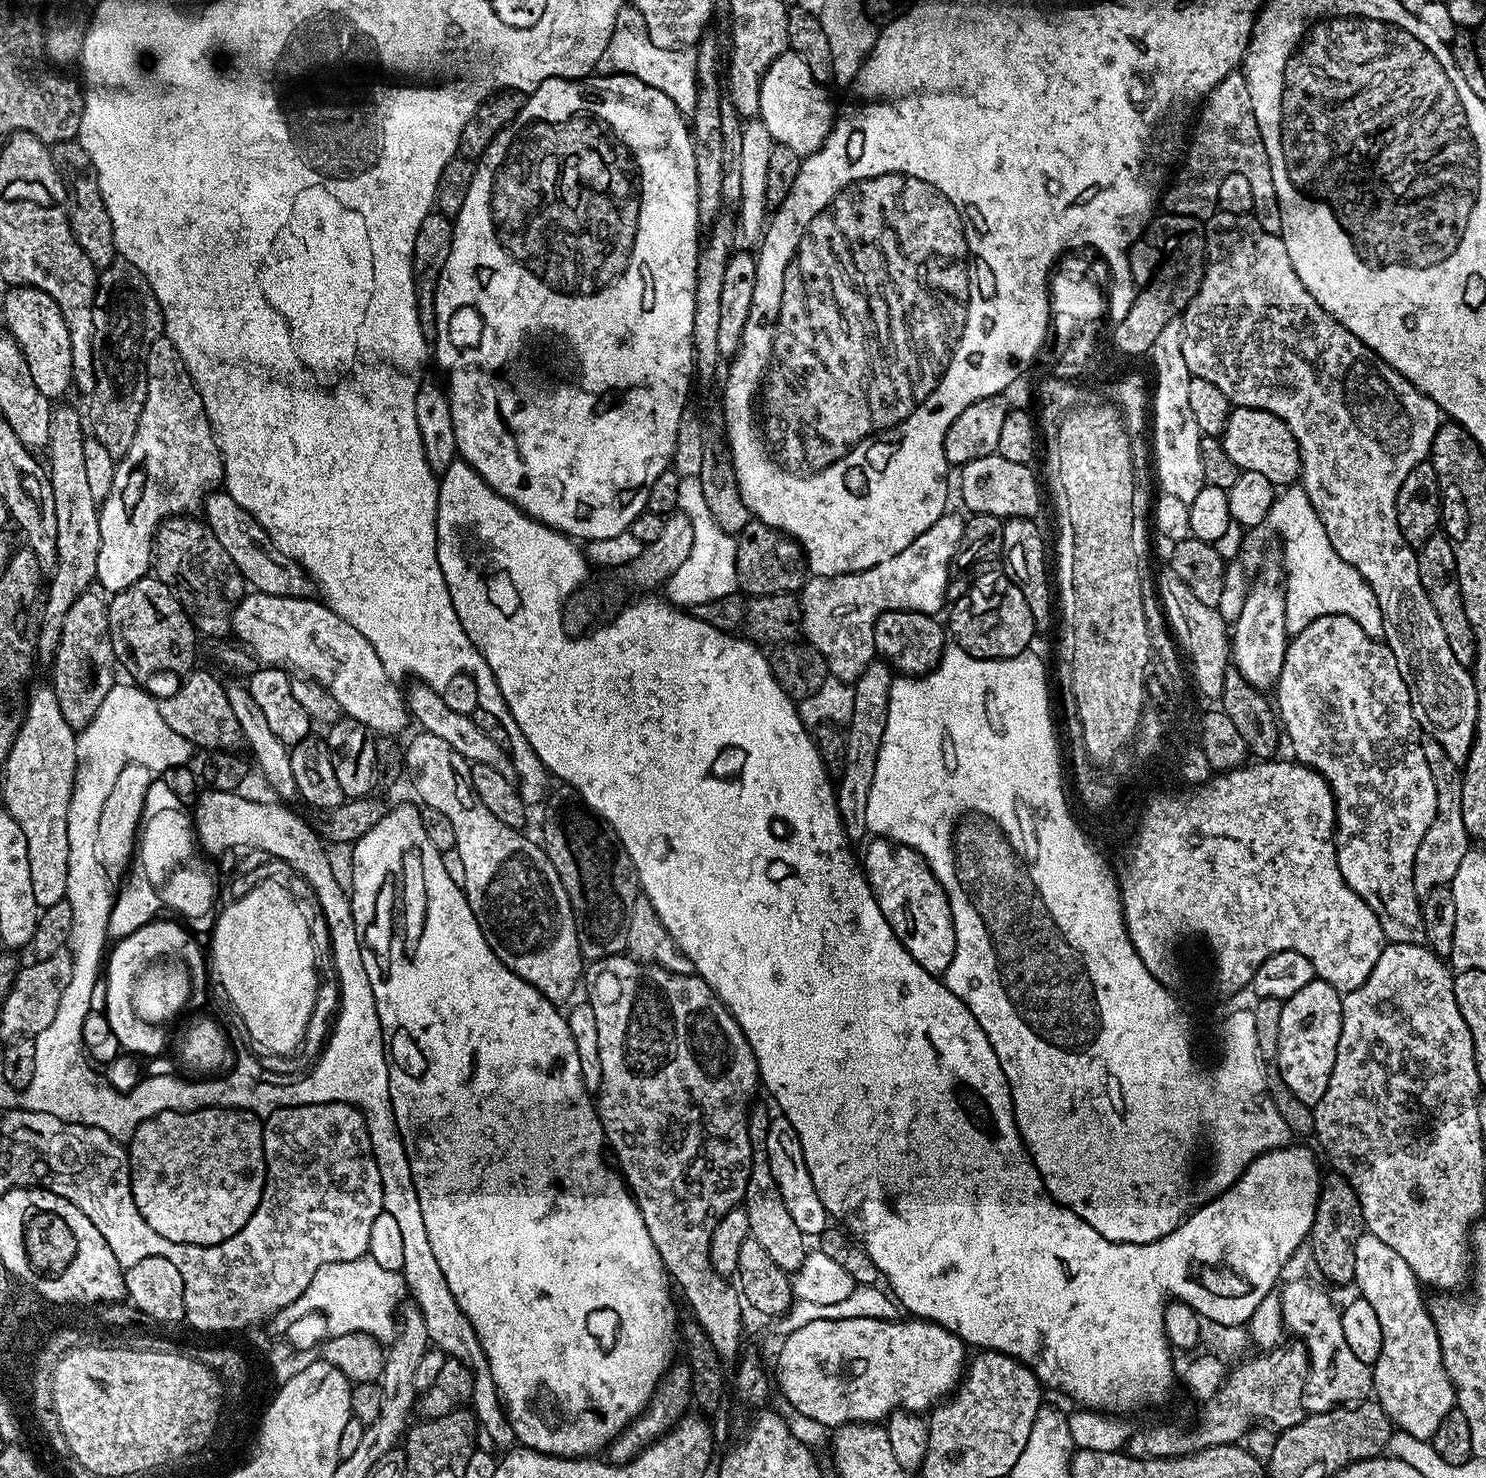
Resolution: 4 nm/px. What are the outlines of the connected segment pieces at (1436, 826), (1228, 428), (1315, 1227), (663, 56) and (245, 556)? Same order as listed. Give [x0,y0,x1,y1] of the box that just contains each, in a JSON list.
[[1414,735,1470,898],[1222,407,1300,486],[1310,1170,1366,1284],[598,6,698,118],[202,490,310,597]]

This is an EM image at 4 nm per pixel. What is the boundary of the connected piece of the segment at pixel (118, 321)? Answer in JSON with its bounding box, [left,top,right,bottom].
[86,259,164,458]

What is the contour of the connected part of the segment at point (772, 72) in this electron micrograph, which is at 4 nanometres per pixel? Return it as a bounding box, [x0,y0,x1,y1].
[758,50,834,158]

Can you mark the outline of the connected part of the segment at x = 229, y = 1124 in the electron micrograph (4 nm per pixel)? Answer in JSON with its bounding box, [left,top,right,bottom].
[127,1108,266,1248]

